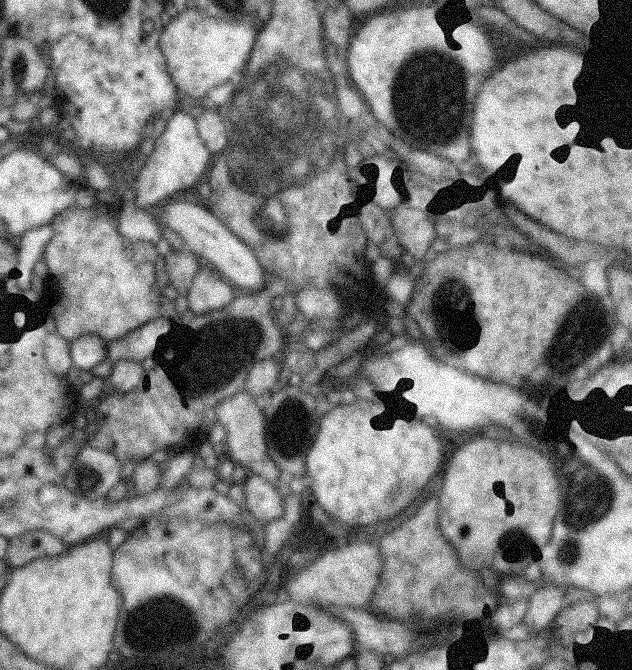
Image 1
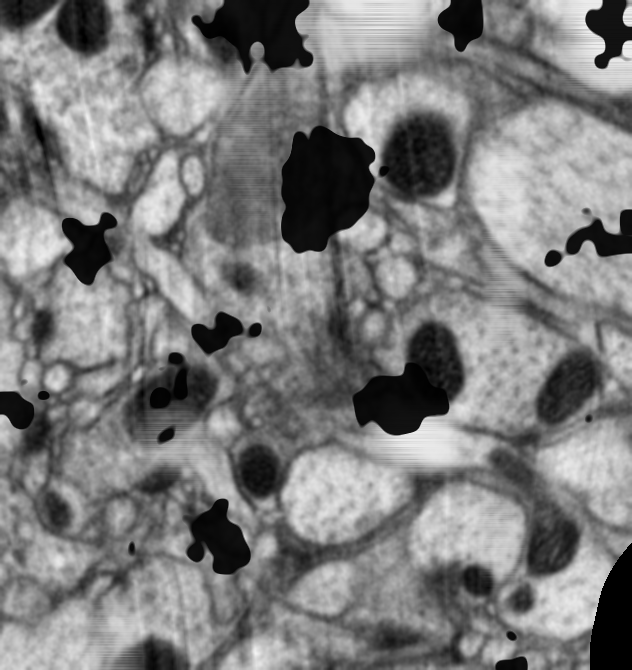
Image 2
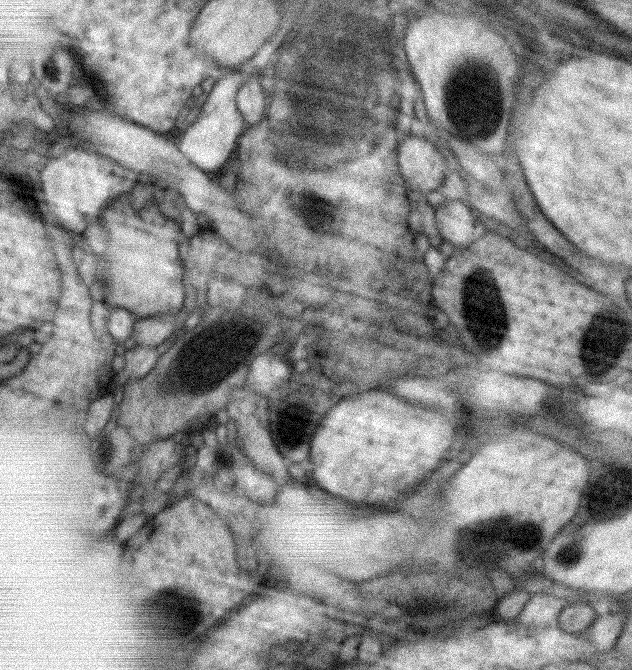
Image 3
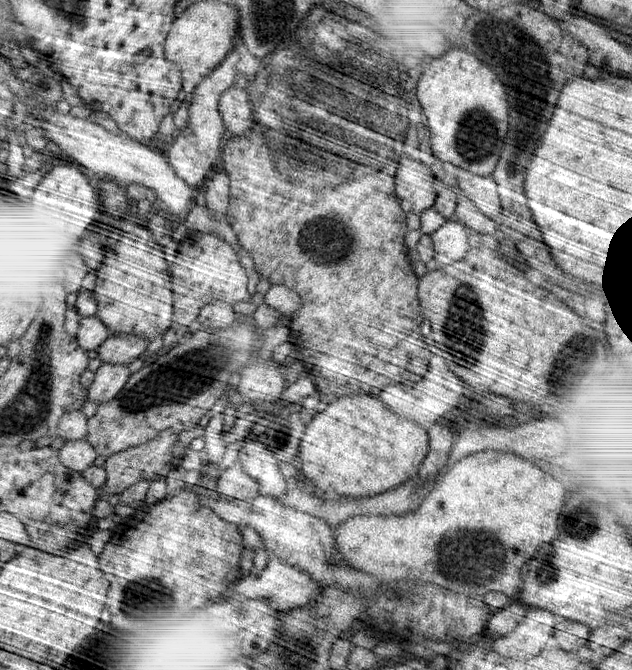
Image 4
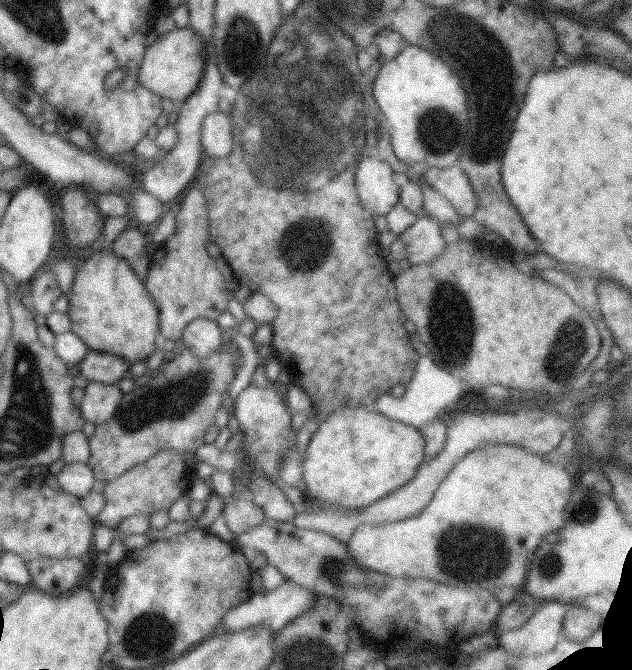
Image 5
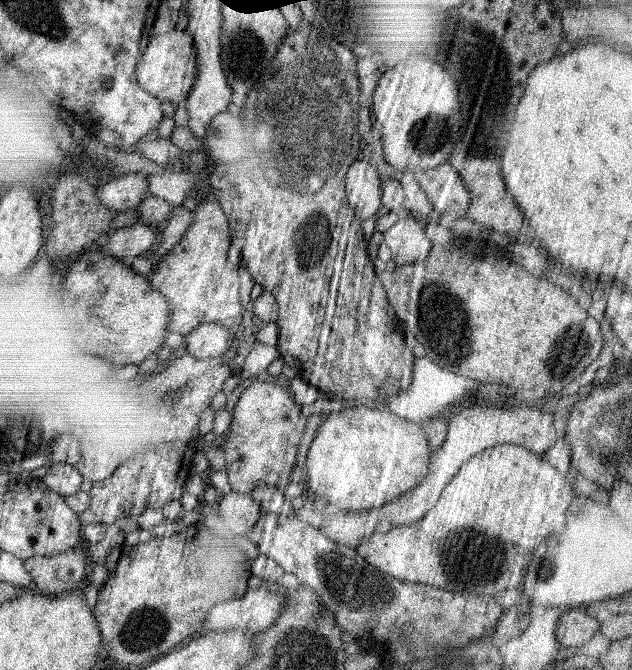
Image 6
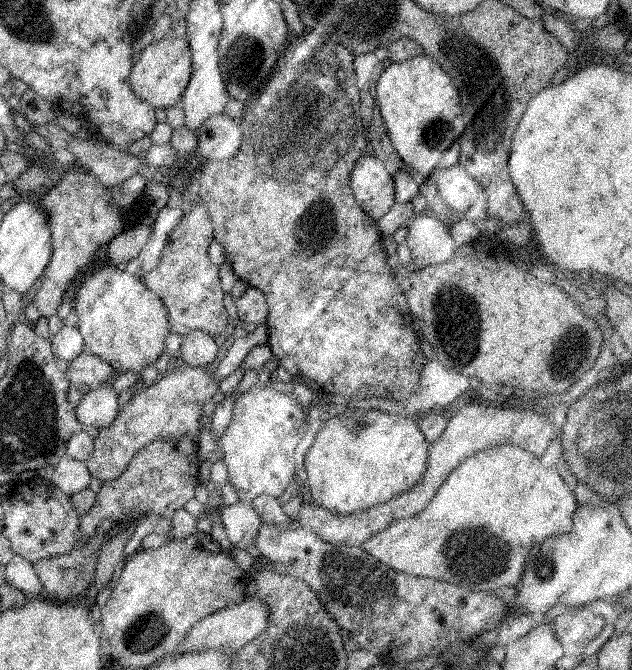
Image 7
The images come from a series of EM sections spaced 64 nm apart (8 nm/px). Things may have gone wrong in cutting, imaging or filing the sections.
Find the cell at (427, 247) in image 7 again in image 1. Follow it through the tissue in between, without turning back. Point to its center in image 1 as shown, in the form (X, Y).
(414, 229)

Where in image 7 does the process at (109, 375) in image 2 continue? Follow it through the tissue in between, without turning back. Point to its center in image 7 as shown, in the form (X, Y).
(87, 369)

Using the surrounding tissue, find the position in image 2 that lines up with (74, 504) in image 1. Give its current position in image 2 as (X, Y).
(54, 543)

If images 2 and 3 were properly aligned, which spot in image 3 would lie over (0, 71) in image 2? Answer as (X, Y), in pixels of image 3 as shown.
(57, 20)

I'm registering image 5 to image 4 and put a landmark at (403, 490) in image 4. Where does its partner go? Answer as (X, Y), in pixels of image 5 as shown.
(402, 494)

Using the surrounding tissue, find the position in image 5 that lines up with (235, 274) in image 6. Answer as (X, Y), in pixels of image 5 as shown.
(217, 272)

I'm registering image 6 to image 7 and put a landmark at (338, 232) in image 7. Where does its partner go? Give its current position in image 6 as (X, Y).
(333, 234)

